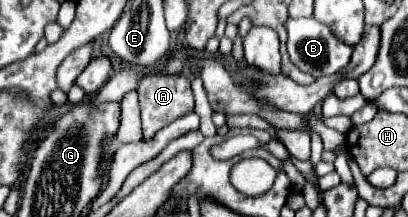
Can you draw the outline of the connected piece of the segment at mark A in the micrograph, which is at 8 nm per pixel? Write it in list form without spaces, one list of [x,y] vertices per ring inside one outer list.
[[[145,76],[137,88],[143,120],[143,140],[151,140],[163,126],[193,112],[191,82],[185,76]]]

